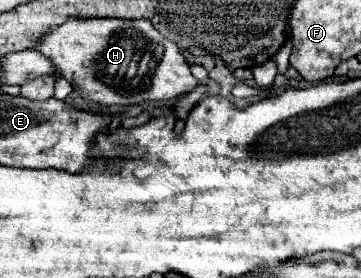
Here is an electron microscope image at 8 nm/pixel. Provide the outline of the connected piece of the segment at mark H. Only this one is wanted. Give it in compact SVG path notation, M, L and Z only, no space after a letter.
M72 16L58 28L50 28L34 50L52 60L58 78L68 80L80 96L100 104L172 100L198 86L178 46L166 40L148 20L78 20Z

